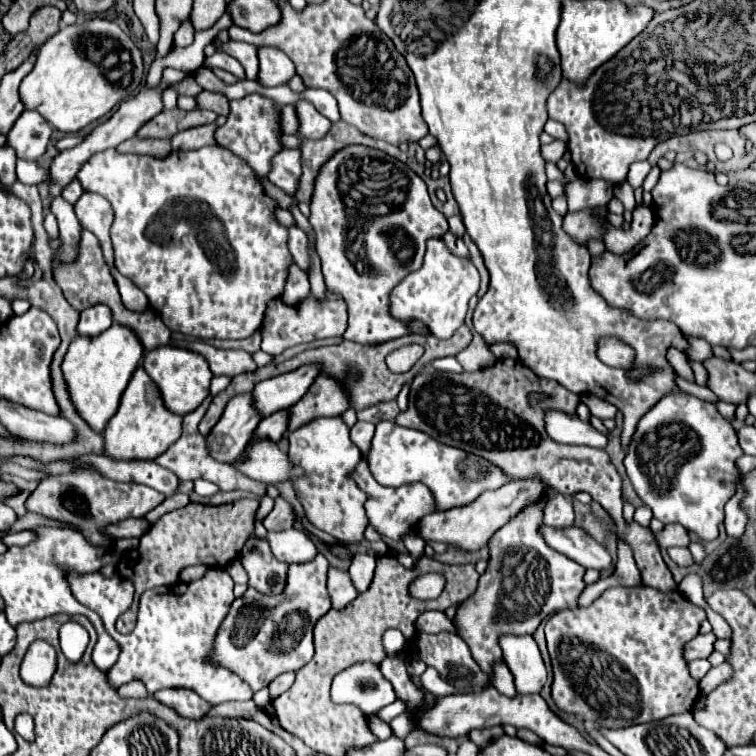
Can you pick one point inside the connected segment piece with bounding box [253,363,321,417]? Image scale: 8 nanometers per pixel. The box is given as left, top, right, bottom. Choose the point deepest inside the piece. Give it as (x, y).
(281, 392)

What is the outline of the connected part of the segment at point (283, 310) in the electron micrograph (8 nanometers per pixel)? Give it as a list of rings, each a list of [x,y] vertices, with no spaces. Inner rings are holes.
[[[327,291],[325,301],[315,301],[313,295],[309,295],[301,305],[297,307],[287,307],[283,305],[281,299],[275,299],[263,319],[261,325],[261,349],[269,355],[279,355],[289,347],[295,347],[299,343],[309,343],[315,339],[325,339],[325,337],[339,337],[347,325],[347,307],[339,297]]]

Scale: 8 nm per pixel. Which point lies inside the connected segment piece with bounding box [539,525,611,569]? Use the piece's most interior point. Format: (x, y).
(572, 541)

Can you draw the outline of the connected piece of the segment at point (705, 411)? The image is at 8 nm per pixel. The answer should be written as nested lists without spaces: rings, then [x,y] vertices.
[[[673,391],[641,417],[625,455],[627,475],[661,523],[679,523],[703,541],[713,541],[723,523],[723,507],[735,493],[735,461],[743,455],[737,433],[713,403]]]

